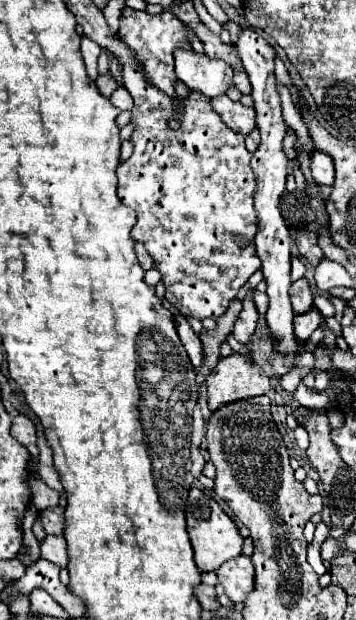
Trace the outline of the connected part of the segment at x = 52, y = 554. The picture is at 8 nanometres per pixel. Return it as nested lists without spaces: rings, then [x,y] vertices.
[[[47,536],[41,544],[41,556],[61,568],[67,568],[69,556],[67,556],[67,542],[63,536]]]

